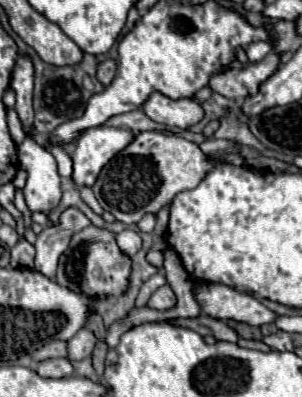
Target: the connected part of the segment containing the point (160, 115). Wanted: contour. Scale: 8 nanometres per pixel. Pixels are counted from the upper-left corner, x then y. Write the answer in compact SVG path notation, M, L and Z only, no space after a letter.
M154 92L144 104L142 110L148 118L152 118L158 124L170 126L170 128L190 128L196 122L200 122L200 118L204 116L200 104L192 98L166 98L160 92Z

